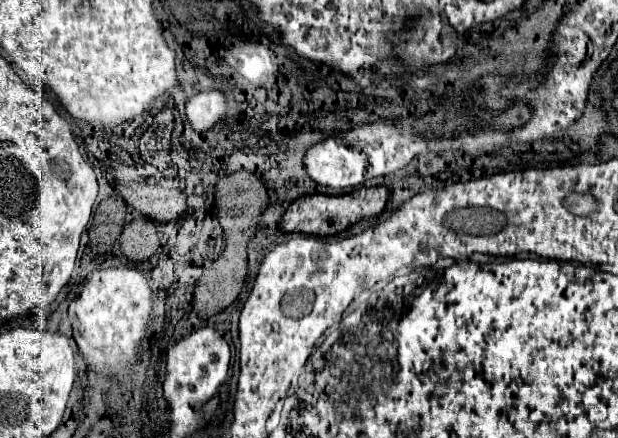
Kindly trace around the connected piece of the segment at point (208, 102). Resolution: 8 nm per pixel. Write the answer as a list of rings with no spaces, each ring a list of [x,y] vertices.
[[[219,89],[199,91],[185,101],[185,117],[193,131],[205,133],[219,125],[227,115],[227,97]]]

